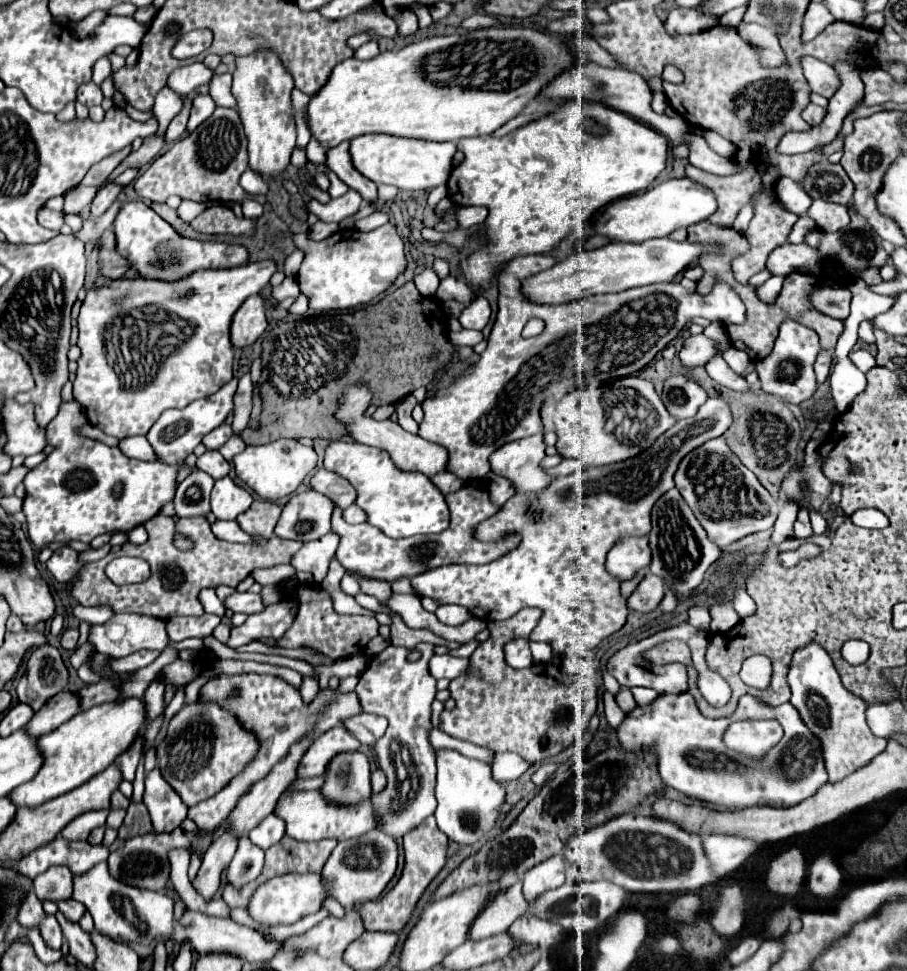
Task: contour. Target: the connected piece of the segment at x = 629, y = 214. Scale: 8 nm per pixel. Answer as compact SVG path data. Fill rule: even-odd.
M687 177L669 179L643 193L629 195L605 205L593 221L593 231L611 241L641 243L647 239L667 237L675 229L689 227L697 221L705 221L711 213L715 213L715 209L717 209L717 201L709 189L703 189L701 185L687 181Z

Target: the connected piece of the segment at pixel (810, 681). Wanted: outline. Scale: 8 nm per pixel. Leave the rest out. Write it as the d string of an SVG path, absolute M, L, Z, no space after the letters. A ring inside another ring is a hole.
M815 641L793 651L787 683L791 687L791 703L801 713L803 721L821 737L825 767L829 773L829 783L837 783L871 763L887 747L887 739L875 737L865 721L867 703L847 691L839 679L839 673L829 657L829 653Z

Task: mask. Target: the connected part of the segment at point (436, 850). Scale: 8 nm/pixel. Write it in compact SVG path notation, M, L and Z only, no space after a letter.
M427 817L425 825L409 831L409 835L403 837L403 851L405 851L405 865L401 871L399 881L381 897L375 901L369 901L363 909L363 921L367 931L399 931L409 921L409 915L425 891L425 887L431 883L431 879L441 871L445 865L445 853L447 853L447 837L441 833L441 829L435 823L435 817Z

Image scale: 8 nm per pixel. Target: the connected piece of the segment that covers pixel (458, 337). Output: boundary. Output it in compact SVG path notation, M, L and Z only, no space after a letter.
M463 329L463 331L459 331L459 333L449 333L449 337L451 337L451 339L455 341L455 345L459 345L459 347L463 347L463 345L473 347L473 345L477 345L477 343L481 343L481 341L484 340L481 331L471 331L471 329Z

